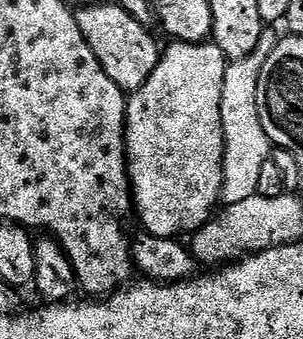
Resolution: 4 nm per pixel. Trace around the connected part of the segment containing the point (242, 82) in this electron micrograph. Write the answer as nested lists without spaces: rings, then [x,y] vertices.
[[[266,29],[250,57],[229,62],[222,87],[222,127],[223,127],[223,185],[220,190],[221,202],[228,206],[246,201],[256,194],[259,170],[271,156],[272,144],[262,129],[261,118],[257,109],[257,77],[261,75],[266,58],[274,51],[279,34]]]

